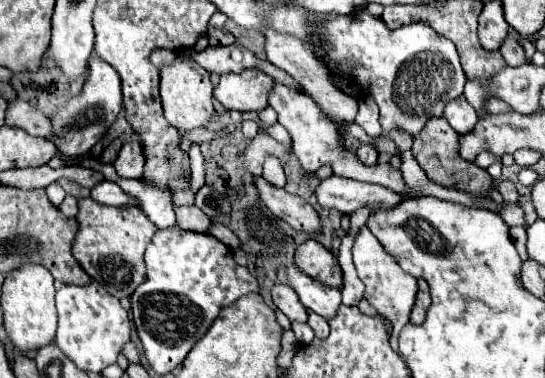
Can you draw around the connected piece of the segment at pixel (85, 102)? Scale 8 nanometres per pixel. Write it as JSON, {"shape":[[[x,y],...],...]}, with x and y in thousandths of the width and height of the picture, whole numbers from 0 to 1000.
{"shape":[[[169,151],[165,193],[158,204],[150,246],[143,257],[128,262],[95,310],[99,357],[106,362],[106,373],[103,368],[92,368],[92,373],[103,378],[114,421],[150,415],[180,378],[180,368],[191,357],[191,347],[209,325],[220,288],[224,288],[224,225],[220,225],[217,188],[206,172],[198,172],[194,161],[187,161],[183,151]]]}

